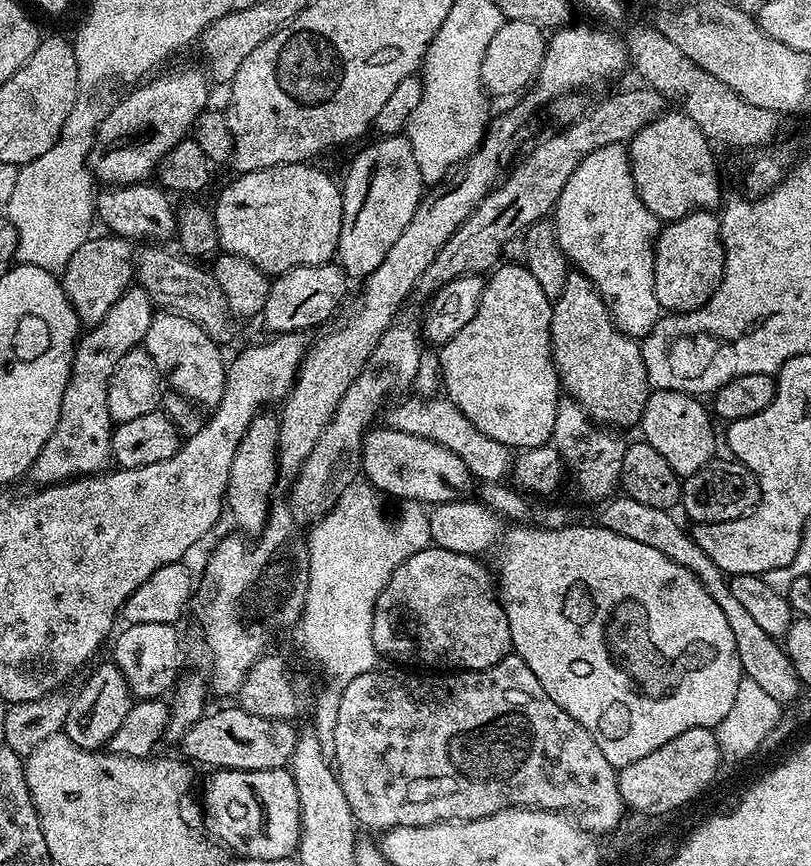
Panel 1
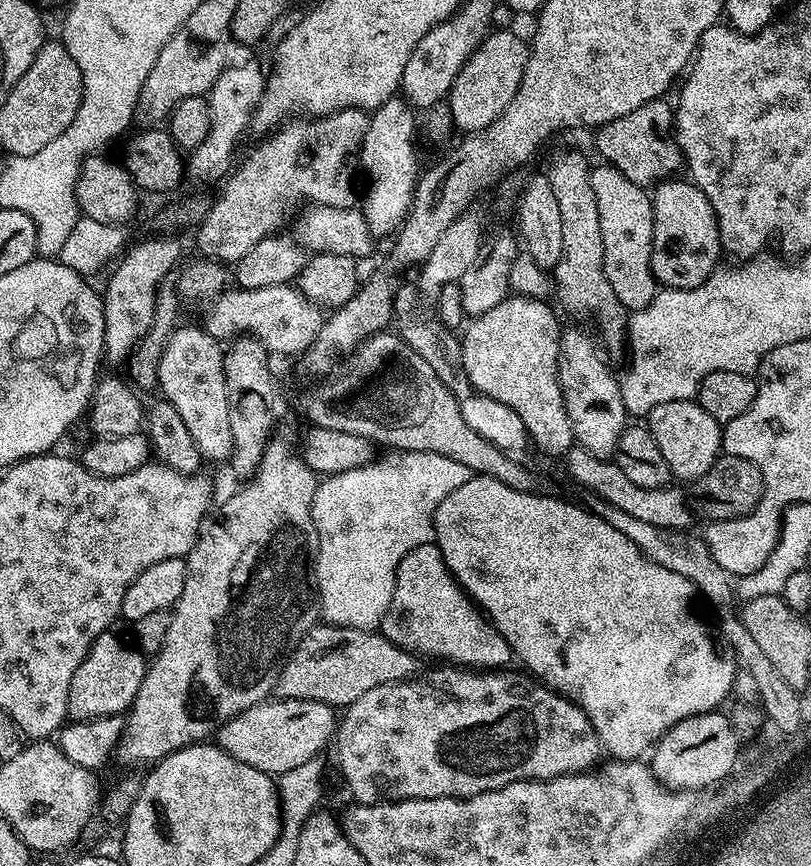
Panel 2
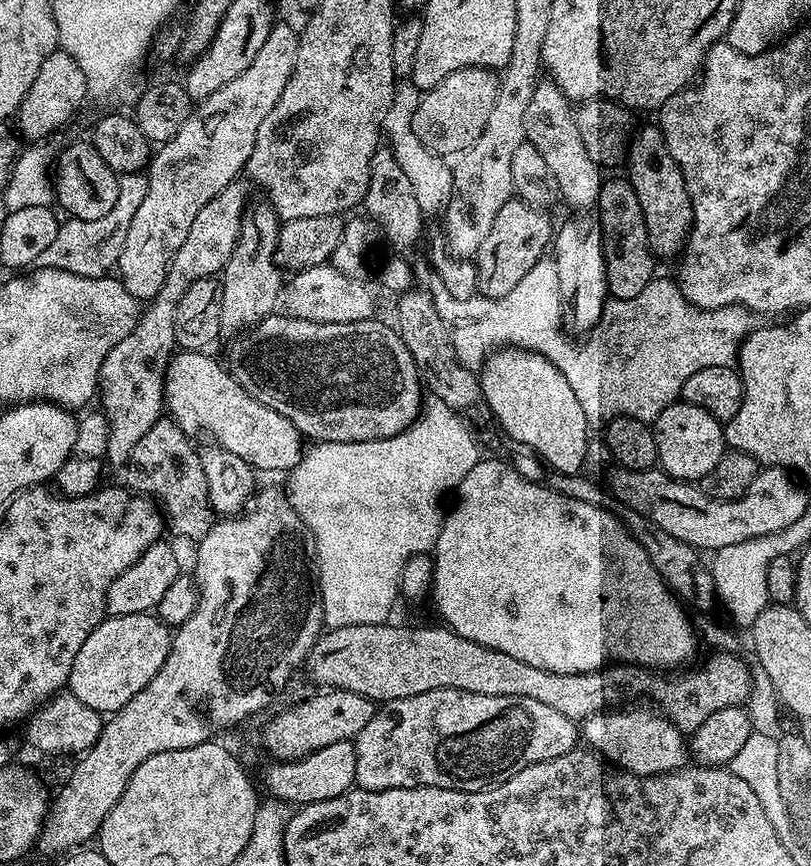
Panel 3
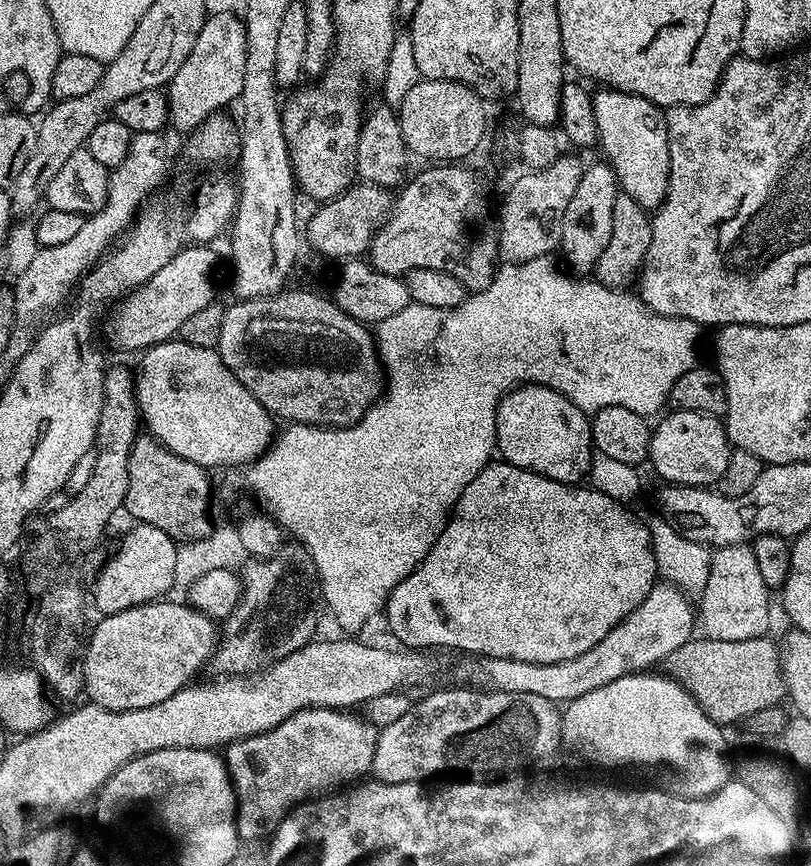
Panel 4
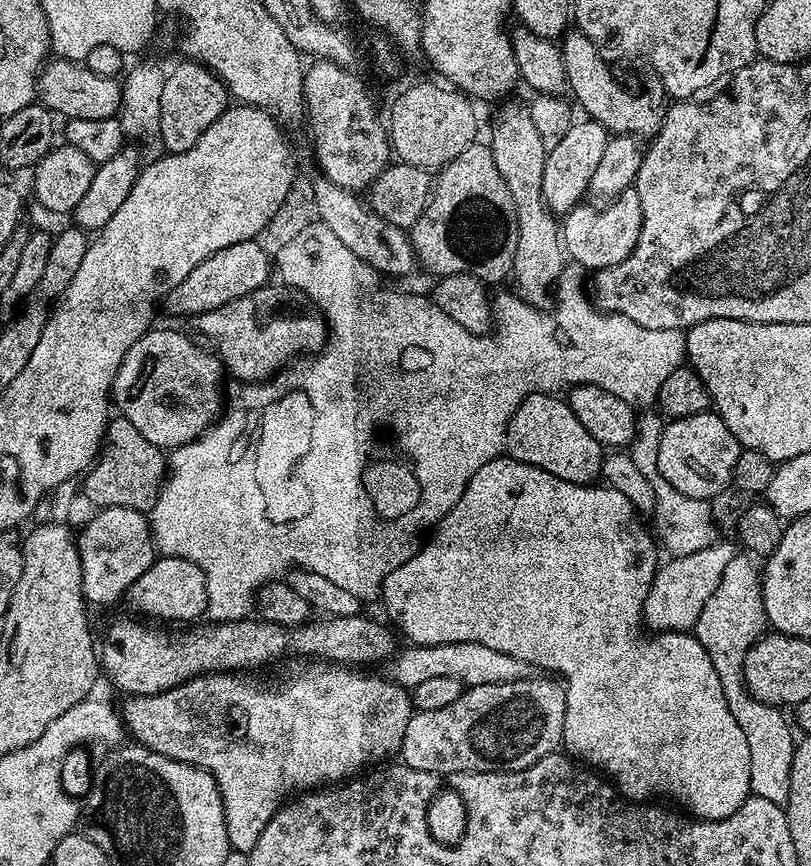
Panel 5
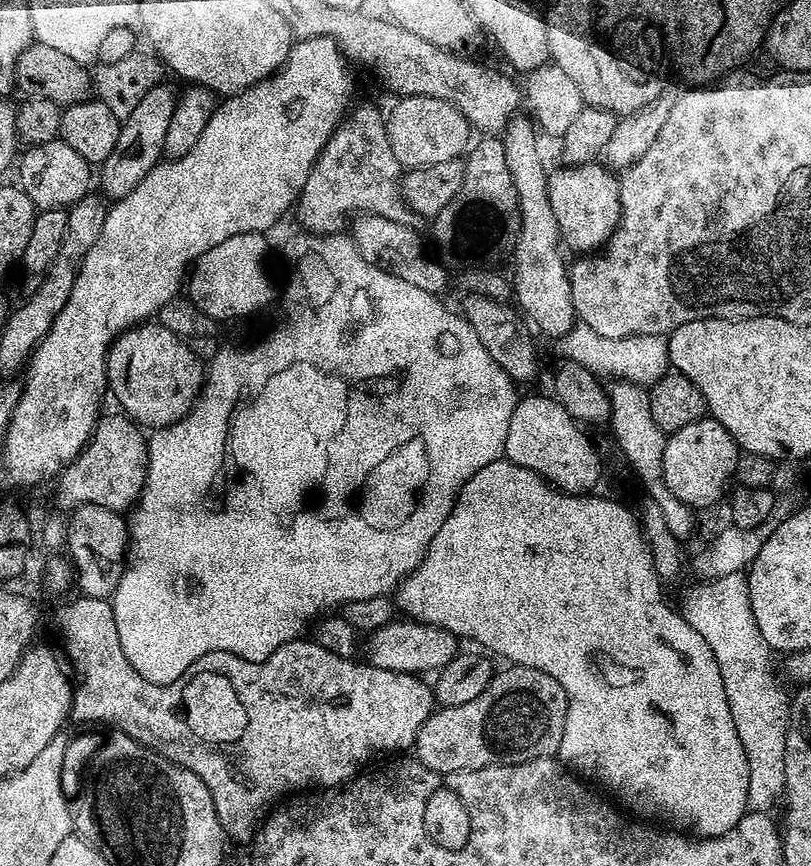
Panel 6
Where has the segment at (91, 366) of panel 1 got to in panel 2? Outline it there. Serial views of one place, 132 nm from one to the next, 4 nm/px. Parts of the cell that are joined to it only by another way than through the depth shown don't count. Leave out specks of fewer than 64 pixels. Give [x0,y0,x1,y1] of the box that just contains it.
[102,234,180,364]

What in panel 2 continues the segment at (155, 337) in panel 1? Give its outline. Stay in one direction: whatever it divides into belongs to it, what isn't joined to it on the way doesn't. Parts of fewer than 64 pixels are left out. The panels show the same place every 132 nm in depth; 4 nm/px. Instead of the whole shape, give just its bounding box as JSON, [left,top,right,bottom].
[156,327,232,461]

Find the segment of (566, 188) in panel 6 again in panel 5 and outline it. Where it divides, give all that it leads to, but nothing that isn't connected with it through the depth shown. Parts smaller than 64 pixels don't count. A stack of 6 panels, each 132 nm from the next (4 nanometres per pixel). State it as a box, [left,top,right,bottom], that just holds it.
[562,187,642,270]

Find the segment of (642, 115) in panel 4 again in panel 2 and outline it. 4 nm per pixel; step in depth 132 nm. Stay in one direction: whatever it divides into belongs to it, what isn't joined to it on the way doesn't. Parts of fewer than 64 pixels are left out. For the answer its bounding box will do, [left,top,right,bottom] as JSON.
[650,178,721,288]

